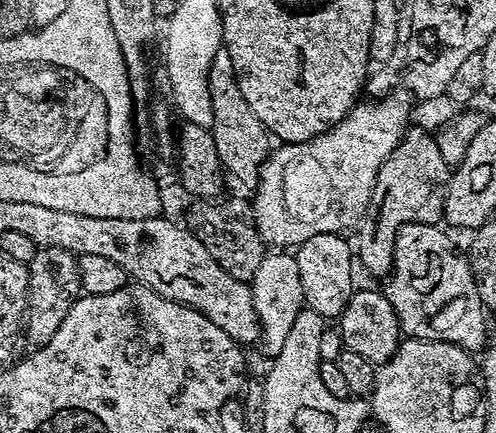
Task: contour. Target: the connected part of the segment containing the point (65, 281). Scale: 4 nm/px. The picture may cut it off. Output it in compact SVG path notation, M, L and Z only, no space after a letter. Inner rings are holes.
M46 246L38 249L35 260L27 263L29 267L29 306L25 310L24 337L29 337L30 347L47 344L51 336L63 324L63 316L71 312L77 299L82 297L81 273L77 267L77 258L63 248Z

